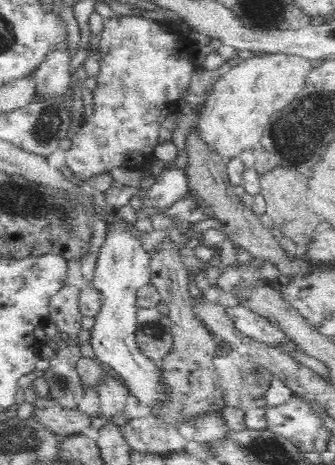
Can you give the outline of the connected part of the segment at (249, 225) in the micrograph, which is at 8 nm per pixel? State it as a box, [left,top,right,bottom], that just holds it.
[185,104,316,279]

